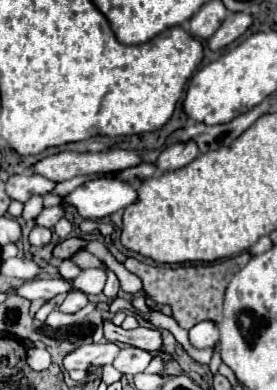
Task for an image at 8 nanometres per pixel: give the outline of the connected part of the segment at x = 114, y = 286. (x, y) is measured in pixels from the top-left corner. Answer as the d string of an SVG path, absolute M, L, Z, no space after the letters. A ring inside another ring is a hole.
M105 264L103 265L107 271L107 284L105 284L103 294L105 294L107 298L111 298L111 300L113 300L113 298L117 296L117 292L119 292L119 280L117 280L117 276L115 276L115 274L113 274L113 272L111 272L111 270L109 270Z

